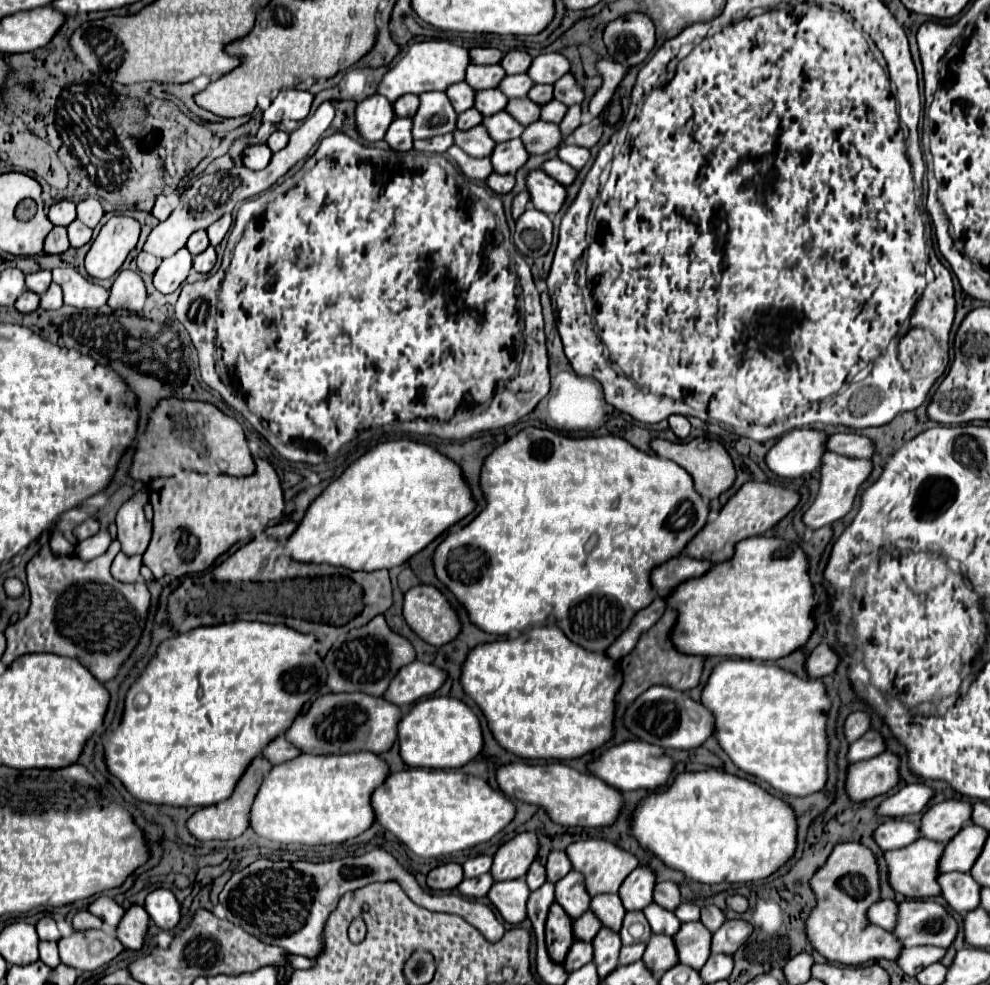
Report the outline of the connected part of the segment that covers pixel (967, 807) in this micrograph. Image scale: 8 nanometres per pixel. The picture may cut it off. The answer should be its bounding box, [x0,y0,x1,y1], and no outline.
[921,800,971,842]

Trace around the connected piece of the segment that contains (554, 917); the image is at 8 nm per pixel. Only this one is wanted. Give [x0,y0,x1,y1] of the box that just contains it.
[545,902,573,964]

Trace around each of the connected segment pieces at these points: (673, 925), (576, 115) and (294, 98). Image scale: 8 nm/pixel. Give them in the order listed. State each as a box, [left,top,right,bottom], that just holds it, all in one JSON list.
[[643,902,681,936],[559,106,581,136],[263,90,311,124]]

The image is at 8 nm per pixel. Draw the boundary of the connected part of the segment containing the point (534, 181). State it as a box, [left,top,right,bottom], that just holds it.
[527,170,567,214]

